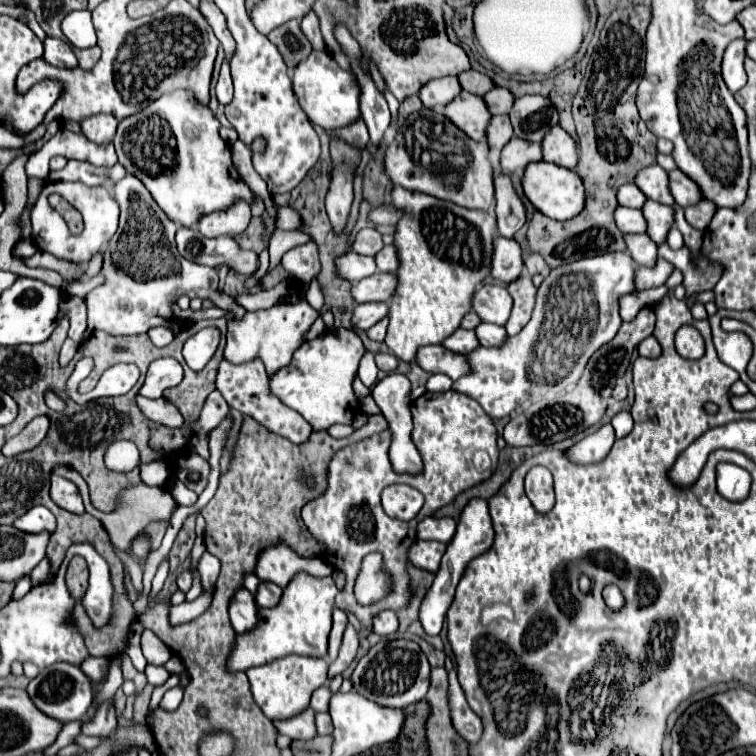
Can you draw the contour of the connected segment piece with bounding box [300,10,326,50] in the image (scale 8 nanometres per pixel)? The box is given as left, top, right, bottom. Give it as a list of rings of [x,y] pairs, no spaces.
[[[312,10],[302,18],[300,28],[302,28],[304,36],[310,40],[314,50],[326,50],[326,44],[324,44],[322,32],[320,32],[320,20],[318,20],[318,16]]]

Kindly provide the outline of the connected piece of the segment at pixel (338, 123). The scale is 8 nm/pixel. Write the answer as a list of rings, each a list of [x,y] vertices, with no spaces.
[[[312,52],[304,62],[300,62],[294,68],[292,88],[308,120],[326,130],[336,130],[346,124],[352,124],[360,116],[360,106],[358,106],[360,86],[354,74],[348,70],[342,70],[336,64],[336,60],[326,52]]]

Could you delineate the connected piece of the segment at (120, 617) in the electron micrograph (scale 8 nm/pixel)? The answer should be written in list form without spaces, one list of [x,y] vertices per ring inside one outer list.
[[[113,596],[113,614],[105,626],[94,628],[86,612],[72,612],[71,619],[78,626],[78,632],[84,636],[86,648],[90,656],[114,656],[123,653],[127,648],[128,634],[131,623],[134,621],[134,609],[130,600],[122,596]]]

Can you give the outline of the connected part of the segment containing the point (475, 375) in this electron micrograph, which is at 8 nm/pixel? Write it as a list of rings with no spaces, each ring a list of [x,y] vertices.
[[[608,252],[602,256],[582,258],[552,268],[550,274],[544,278],[544,282],[538,286],[536,304],[530,322],[516,336],[508,336],[500,346],[492,348],[478,346],[476,350],[468,352],[466,360],[470,372],[458,378],[452,384],[452,390],[474,398],[490,418],[504,418],[510,412],[514,412],[524,394],[530,390],[532,382],[538,384],[538,392],[542,392],[542,386],[548,388],[550,396],[562,390],[566,392],[570,386],[574,386],[580,380],[590,356],[616,336],[620,328],[618,298],[620,294],[628,294],[632,290],[634,290],[634,262],[628,252]]]

